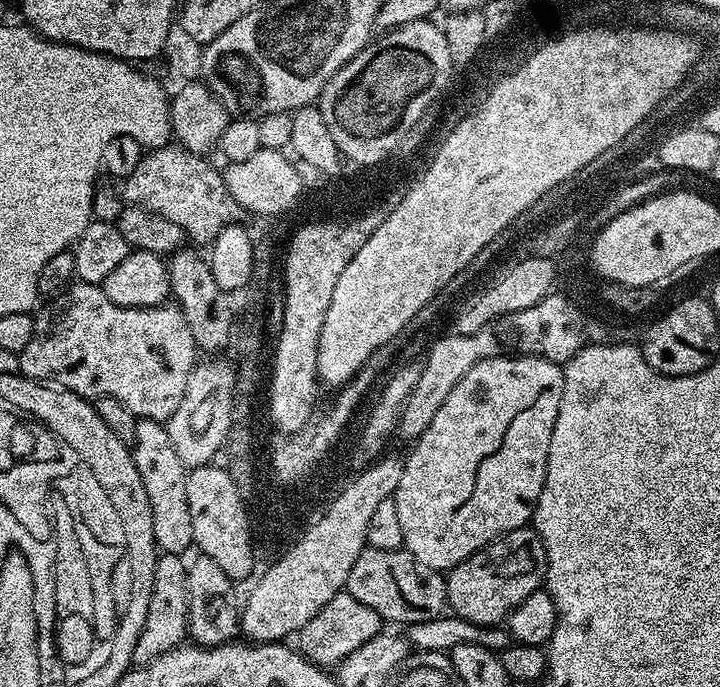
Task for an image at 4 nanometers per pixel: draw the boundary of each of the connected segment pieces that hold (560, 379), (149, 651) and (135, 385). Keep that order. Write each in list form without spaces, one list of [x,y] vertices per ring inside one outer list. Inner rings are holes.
[[[497,354],[489,360],[483,360],[475,364],[471,370],[450,390],[446,402],[438,406],[438,414],[426,426],[426,430],[416,437],[411,445],[412,453],[407,453],[402,470],[402,482],[396,487],[395,502],[398,506],[398,523],[402,525],[402,538],[404,548],[411,552],[413,558],[426,566],[437,570],[453,568],[458,562],[470,558],[480,548],[485,548],[490,542],[494,542],[499,536],[505,536],[510,530],[518,530],[525,527],[531,521],[532,512],[536,508],[538,498],[542,494],[542,486],[546,478],[546,466],[548,465],[548,451],[550,450],[550,434],[554,430],[554,422],[558,418],[558,406],[562,402],[562,386],[564,385],[564,370],[553,360],[543,360],[540,356],[527,354],[515,354],[516,356],[504,356]]]
[[[160,552],[156,558],[154,566],[154,578],[152,579],[152,589],[150,590],[150,602],[146,610],[146,622],[142,622],[142,630],[134,642],[132,651],[132,664],[139,666],[142,664],[152,664],[154,658],[166,654],[166,650],[174,650],[180,644],[185,643],[188,633],[188,598],[187,598],[187,574],[189,565],[184,560],[183,555],[174,552]]]
[[[76,282],[71,285],[72,292],[72,324],[68,321],[68,316],[64,312],[59,312],[56,308],[48,308],[42,314],[36,316],[36,325],[34,326],[33,337],[30,338],[30,346],[26,346],[26,350],[20,353],[18,357],[19,375],[29,380],[39,380],[41,382],[51,382],[53,385],[61,388],[67,388],[69,392],[77,392],[79,396],[85,398],[95,398],[98,396],[109,396],[110,398],[118,398],[118,402],[122,402],[122,406],[126,406],[141,420],[159,420],[167,422],[174,414],[174,410],[178,410],[178,402],[182,402],[182,398],[186,394],[186,378],[190,378],[193,368],[197,367],[198,349],[194,338],[191,336],[190,327],[186,324],[186,318],[176,306],[157,306],[154,308],[123,308],[114,302],[110,302],[110,298],[106,298],[103,287]]]

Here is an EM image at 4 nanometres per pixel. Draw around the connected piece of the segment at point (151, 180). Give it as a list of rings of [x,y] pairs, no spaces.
[[[179,146],[152,148],[144,155],[134,174],[122,181],[122,199],[125,205],[152,211],[177,223],[189,241],[197,240],[205,246],[211,245],[224,227],[237,223],[242,216],[240,204],[234,202],[218,168],[216,172],[208,158]]]

